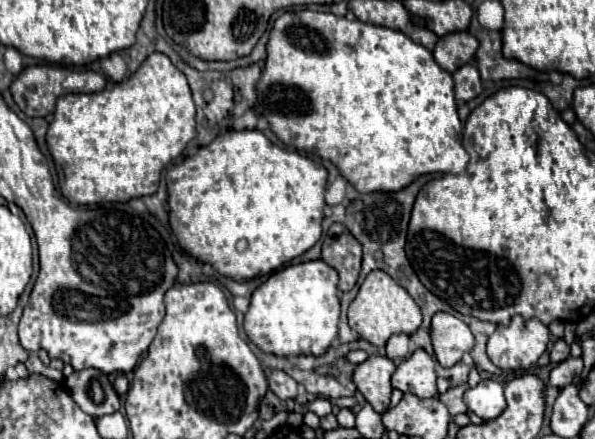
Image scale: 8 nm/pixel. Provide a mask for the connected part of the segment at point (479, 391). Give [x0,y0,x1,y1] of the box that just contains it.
[465,380,507,420]

